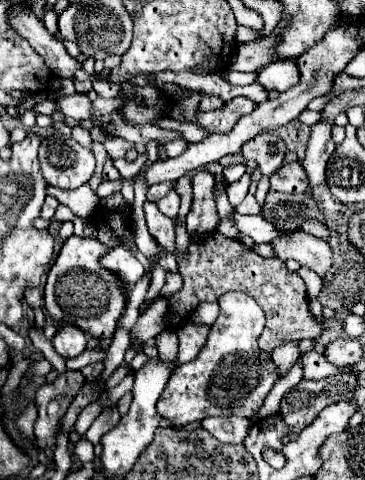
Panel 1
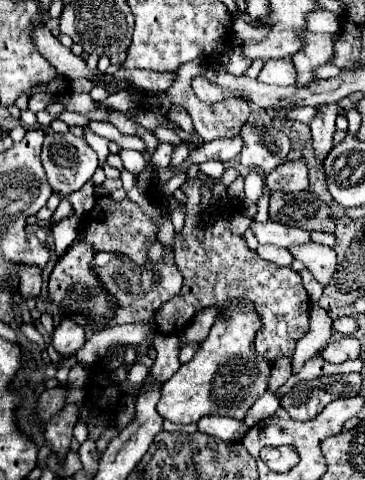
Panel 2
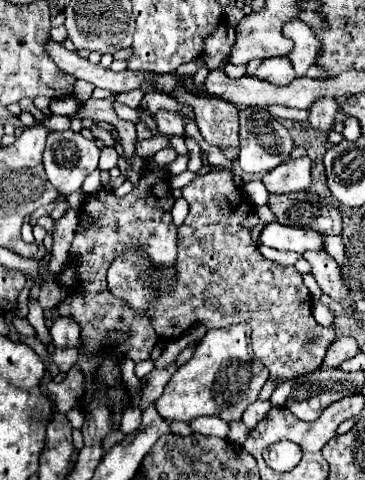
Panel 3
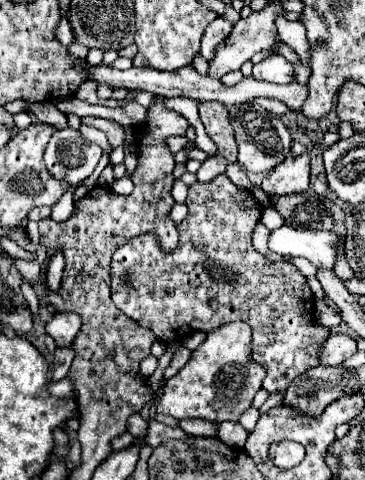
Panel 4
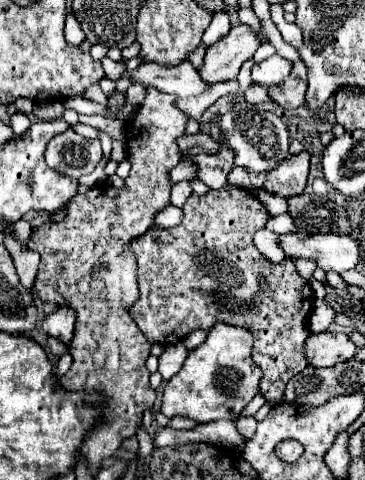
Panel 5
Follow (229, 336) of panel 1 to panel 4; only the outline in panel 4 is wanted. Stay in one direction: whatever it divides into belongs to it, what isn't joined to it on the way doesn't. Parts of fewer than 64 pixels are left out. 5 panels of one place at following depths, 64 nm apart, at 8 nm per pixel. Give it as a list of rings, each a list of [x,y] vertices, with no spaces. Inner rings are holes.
[[[230,322],[214,332],[208,332],[206,340],[192,352],[192,358],[186,362],[186,366],[176,372],[176,376],[166,380],[166,388],[160,396],[156,412],[174,416],[176,420],[238,420],[242,412],[252,404],[266,376],[266,370],[250,358],[250,336],[252,332],[246,322]]]

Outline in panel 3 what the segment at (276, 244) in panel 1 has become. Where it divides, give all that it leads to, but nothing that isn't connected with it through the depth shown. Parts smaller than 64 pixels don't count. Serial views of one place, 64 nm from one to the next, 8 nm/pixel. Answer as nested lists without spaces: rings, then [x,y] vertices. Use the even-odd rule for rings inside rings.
[[[308,250],[308,252],[302,254],[302,258],[310,262],[312,276],[316,278],[316,282],[322,288],[324,294],[332,296],[334,300],[344,300],[346,298],[348,290],[342,282],[338,264],[326,250]]]

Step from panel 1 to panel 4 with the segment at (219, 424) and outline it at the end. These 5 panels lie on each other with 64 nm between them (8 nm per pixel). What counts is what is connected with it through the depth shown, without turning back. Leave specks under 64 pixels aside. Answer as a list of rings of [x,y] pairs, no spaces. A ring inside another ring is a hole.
[[[182,420],[180,428],[190,436],[216,436],[218,434],[218,422],[212,420]]]

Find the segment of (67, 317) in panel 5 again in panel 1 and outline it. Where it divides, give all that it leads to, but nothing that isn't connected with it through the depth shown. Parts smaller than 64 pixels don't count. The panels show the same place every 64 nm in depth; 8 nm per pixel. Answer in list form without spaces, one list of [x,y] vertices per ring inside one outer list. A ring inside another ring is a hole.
[[[64,324],[64,326],[60,326],[60,330],[54,336],[52,344],[54,344],[56,352],[62,358],[76,358],[76,356],[80,356],[86,350],[88,340],[86,340],[84,332],[72,328],[70,324]]]

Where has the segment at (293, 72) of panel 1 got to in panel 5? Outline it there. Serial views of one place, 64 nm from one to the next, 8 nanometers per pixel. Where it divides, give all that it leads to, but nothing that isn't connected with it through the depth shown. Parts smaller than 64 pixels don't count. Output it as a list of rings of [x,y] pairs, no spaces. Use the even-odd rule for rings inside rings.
[[[274,54],[274,56],[262,60],[260,64],[254,64],[252,80],[256,84],[262,84],[262,86],[264,84],[276,86],[276,84],[282,84],[290,76],[290,70],[292,70],[292,62],[288,62],[282,56]]]

